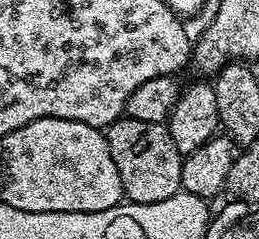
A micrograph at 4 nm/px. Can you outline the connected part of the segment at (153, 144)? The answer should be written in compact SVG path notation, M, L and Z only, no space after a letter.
M121 117L105 128L109 153L117 173L121 173L123 194L133 203L156 203L173 197L182 188L182 165L184 156L173 143L167 123L137 121Z

